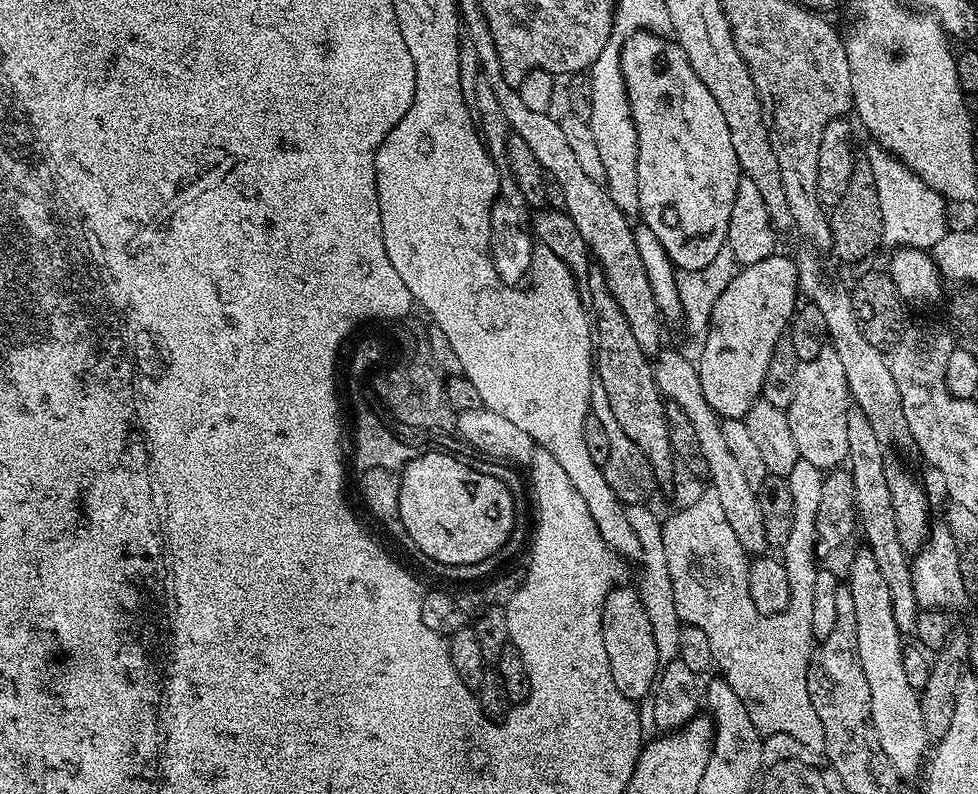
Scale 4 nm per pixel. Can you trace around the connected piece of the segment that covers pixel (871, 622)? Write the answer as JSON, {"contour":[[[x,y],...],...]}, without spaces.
{"contour":[[[861,550],[853,558],[846,583],[850,598],[854,598],[858,658],[862,662],[862,674],[866,674],[866,683],[870,685],[870,714],[878,742],[901,778],[916,776],[919,772],[921,775],[930,748],[930,737],[922,722],[922,706],[917,689],[910,686],[902,667],[905,645],[894,622],[890,586],[886,586],[886,578],[882,578],[878,562],[867,550]]]}

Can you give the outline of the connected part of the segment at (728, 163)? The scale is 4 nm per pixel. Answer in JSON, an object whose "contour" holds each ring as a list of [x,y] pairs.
{"contour":[[[636,30],[631,33],[628,41],[623,41],[620,50],[620,72],[624,76],[624,91],[628,94],[628,113],[632,115],[632,121],[636,127],[636,141],[638,142],[638,202],[640,203],[639,219],[642,218],[643,227],[654,230],[654,238],[662,242],[662,250],[670,258],[670,262],[678,270],[700,270],[713,261],[714,254],[720,250],[728,239],[728,227],[730,226],[730,210],[734,210],[734,198],[738,194],[738,186],[742,179],[738,154],[734,154],[734,146],[730,139],[730,126],[726,126],[726,118],[718,102],[714,102],[714,94],[706,90],[702,78],[694,74],[690,62],[684,51],[680,49],[675,39],[665,38],[663,35],[647,30]]]}

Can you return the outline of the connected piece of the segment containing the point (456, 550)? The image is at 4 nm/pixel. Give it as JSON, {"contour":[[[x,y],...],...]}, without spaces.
{"contour":[[[428,450],[420,457],[409,460],[399,473],[399,478],[398,510],[402,526],[406,526],[411,547],[429,556],[434,563],[449,564],[452,568],[480,564],[490,559],[511,538],[512,527],[516,524],[516,504],[512,501],[511,490],[498,477],[488,472],[479,472],[448,452]]]}

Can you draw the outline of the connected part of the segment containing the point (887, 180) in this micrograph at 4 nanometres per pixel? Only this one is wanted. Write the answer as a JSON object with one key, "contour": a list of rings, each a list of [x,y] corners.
{"contour":[[[869,143],[866,159],[874,174],[874,186],[878,186],[878,206],[882,206],[884,223],[884,244],[890,246],[911,246],[931,250],[948,231],[946,222],[946,201],[918,174],[914,174],[892,153],[879,144]]]}

